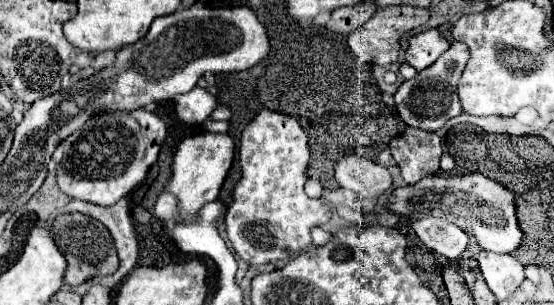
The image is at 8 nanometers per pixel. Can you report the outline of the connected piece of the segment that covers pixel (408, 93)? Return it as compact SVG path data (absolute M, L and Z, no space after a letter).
M453 42L449 46L449 50L443 52L443 56L439 56L439 60L435 60L435 64L431 64L429 68L419 72L413 80L405 80L393 96L395 108L401 116L401 120L407 126L437 132L439 128L443 128L443 124L449 118L459 116L463 110L459 104L459 96L457 96L457 80L461 78L461 72L465 68L467 60L469 60L467 46L461 42Z

